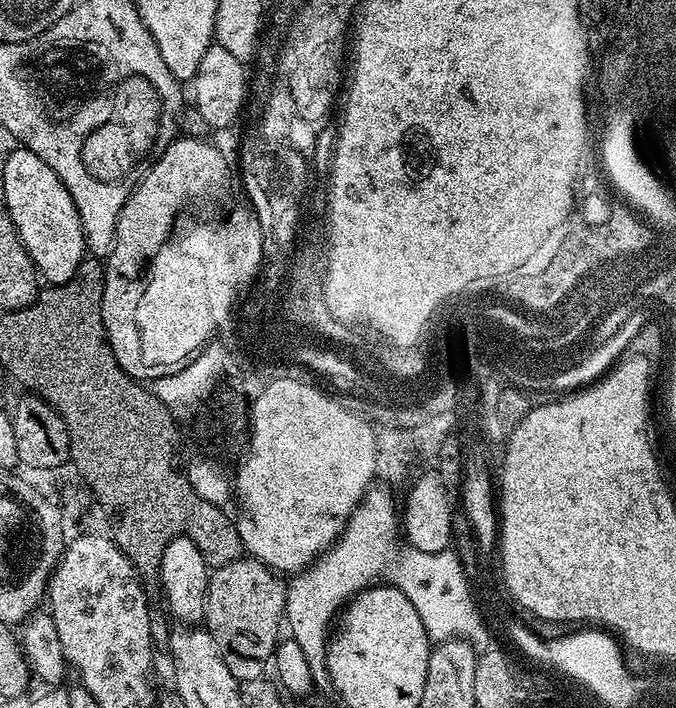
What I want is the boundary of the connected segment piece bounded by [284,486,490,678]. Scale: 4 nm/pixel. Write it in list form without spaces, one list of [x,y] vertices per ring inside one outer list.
[[[373,486],[350,514],[348,525],[336,543],[316,557],[315,564],[287,581],[286,632],[294,642],[298,642],[298,646],[302,646],[302,654],[306,654],[306,662],[310,662],[313,677],[325,675],[328,645],[324,641],[324,631],[328,628],[328,619],[345,607],[350,596],[348,588],[355,589],[356,580],[378,582],[386,575],[391,587],[402,590],[402,594],[414,602],[414,610],[418,610],[418,618],[422,618],[422,626],[426,626],[429,641],[466,638],[469,644],[480,646],[490,636],[473,597],[461,557],[452,550],[427,552],[411,546],[400,548],[396,532],[398,536],[397,501],[396,504],[392,501],[390,489]]]

